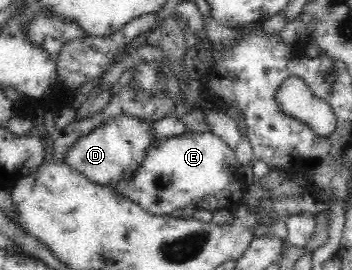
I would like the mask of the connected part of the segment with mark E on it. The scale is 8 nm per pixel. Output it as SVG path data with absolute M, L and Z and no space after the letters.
M186 131L153 140L133 176L119 180L111 189L149 214L170 215L173 210L189 204L195 210L214 213L227 209L232 212L241 205L241 194L248 185L242 166L235 159L234 149L222 138L211 132Z

